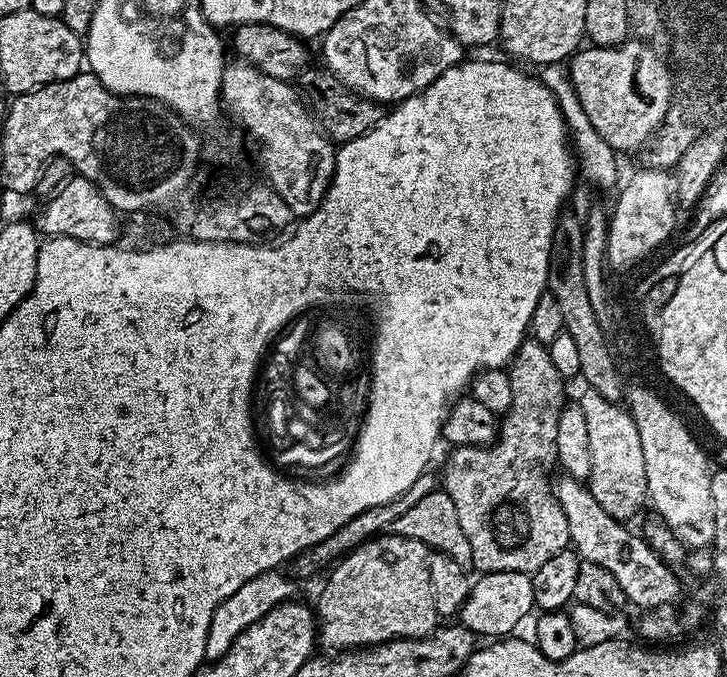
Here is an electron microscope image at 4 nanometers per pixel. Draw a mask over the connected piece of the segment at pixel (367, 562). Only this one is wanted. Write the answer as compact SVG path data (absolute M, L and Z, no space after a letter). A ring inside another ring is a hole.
M379 534L336 560L314 603L318 640L328 650L370 648L387 640L429 636L438 626L430 590L430 549L409 536Z

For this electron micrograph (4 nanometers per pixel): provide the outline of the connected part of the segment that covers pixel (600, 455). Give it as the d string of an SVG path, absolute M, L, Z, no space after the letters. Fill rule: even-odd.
M586 388L578 407L586 419L589 433L592 473L588 479L594 500L606 514L621 522L631 521L638 508L647 501L646 462L643 461L642 440L627 409L615 401L602 398L597 391Z

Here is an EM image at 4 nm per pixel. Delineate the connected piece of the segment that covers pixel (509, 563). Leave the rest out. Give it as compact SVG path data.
M528 338L521 344L510 365L512 401L498 424L498 435L486 448L453 447L444 464L442 490L450 494L454 510L458 510L458 522L470 541L472 568L477 573L526 572L534 573L564 548L569 547L568 523L562 506L556 501L550 487L548 471L557 463L556 439L562 426L565 377L558 374L554 362L550 362L547 347Z

